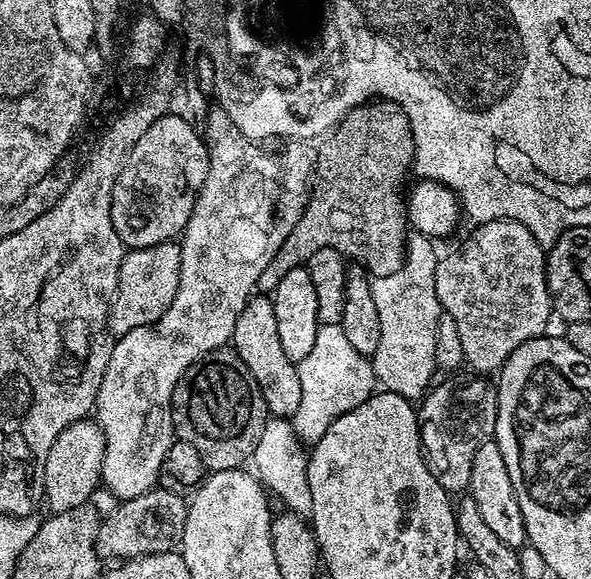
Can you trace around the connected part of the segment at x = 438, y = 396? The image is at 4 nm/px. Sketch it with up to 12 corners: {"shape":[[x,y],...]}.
{"shape":[[435,384],[420,413],[426,465],[451,495],[496,427],[497,388]]}

